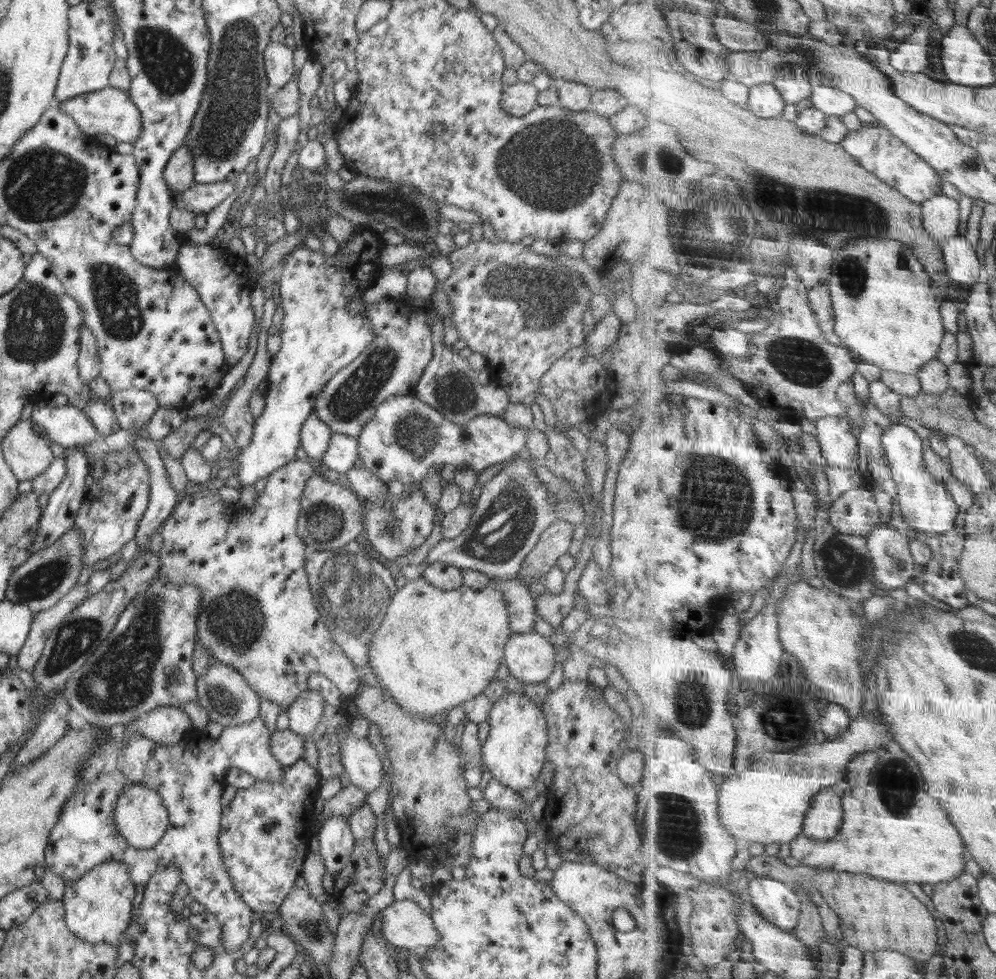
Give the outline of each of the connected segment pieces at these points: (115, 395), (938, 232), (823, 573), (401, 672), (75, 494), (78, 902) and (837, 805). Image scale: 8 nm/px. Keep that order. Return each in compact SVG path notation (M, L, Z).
M143 389L111 392L110 401L113 404L118 424L124 430L140 430L160 407L156 397Z
M942 194L923 203L923 217L927 231L937 242L960 235L962 210L954 197Z
M822 510L818 512L816 532L814 559L818 576L825 582L826 588L848 600L854 600L856 604L876 596L878 585L874 582L875 564L867 537L843 533L831 523L830 511Z
M421 576L407 581L398 589L386 609L386 616L370 640L370 667L387 692L406 712L429 718L447 712L478 696L496 678L503 662L504 645L513 634L508 619L508 605L504 593L490 579L484 591L460 585L452 591L432 587Z
M84 446L74 447L70 450L71 453L67 456L66 476L62 482L49 494L48 502L41 510L41 515L38 521L38 530L36 540L32 543L30 550L38 552L52 546L68 529L70 529L75 521L78 509L82 504L86 490L86 475L88 474L89 462L85 455Z
M109 860L90 872L79 876L71 886L65 888L63 905L67 927L81 939L92 944L120 945L123 932L131 922L132 900L135 883L128 876L127 866L122 861Z
M832 789L822 791L807 812L803 834L819 841L835 839L842 832L845 818L843 795Z

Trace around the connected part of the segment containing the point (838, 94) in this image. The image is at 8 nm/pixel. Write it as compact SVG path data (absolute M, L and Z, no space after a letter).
M817 83L811 96L813 107L826 112L829 116L848 115L859 107L852 93L832 85Z

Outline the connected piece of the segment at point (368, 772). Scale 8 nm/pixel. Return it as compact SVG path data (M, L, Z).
M348 736L340 744L341 763L351 783L372 794L380 786L383 776L382 761L366 738Z

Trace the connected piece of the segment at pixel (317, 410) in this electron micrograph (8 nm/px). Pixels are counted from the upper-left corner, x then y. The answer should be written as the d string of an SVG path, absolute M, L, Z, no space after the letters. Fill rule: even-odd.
M404 297L377 300L364 307L373 328L374 338L367 349L357 356L348 366L340 369L325 385L314 404L313 412L325 422L334 433L357 439L363 426L372 418L375 407L390 396L418 394L420 377L433 357L431 339L431 318L424 311L406 302Z

